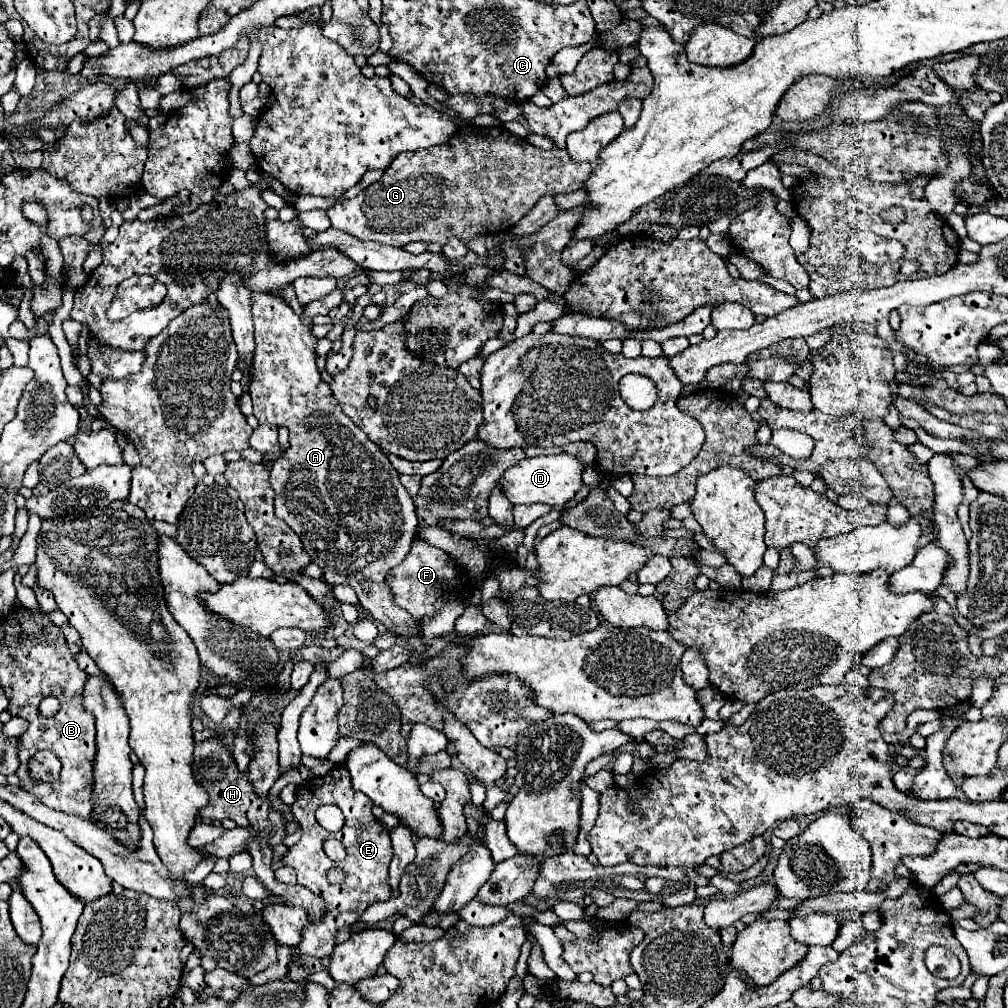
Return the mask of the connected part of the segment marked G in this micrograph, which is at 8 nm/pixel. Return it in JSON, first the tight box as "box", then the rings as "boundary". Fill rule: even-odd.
{"box":[327,125,593,247],"boundary":[[[475,125],[461,127],[453,133],[449,143],[435,145],[419,151],[405,151],[385,169],[383,177],[361,191],[355,199],[339,201],[327,211],[333,229],[341,229],[361,241],[377,241],[383,245],[405,247],[407,243],[425,241],[439,243],[457,237],[469,241],[487,233],[509,231],[519,219],[523,219],[543,195],[573,193],[583,187],[593,167],[589,163],[575,163],[567,149],[543,151],[529,145],[525,139],[511,135],[503,127],[477,129]]]}

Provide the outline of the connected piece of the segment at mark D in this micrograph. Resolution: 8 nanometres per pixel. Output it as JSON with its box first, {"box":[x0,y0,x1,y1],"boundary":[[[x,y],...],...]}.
{"box":[499,453,585,509],"boundary":[[[571,453],[527,457],[505,471],[505,475],[499,479],[499,487],[503,489],[503,493],[509,497],[509,501],[513,505],[547,503],[547,505],[559,509],[567,501],[571,501],[575,497],[575,493],[585,485],[583,471],[585,471],[585,465],[581,465],[581,461]]]}

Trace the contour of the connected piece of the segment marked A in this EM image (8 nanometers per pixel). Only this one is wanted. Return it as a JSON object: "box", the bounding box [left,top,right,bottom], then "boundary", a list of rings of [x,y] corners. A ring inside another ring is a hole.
{"box":[249,291,425,655],"boundary":[[[273,291],[253,293],[251,311],[255,321],[255,351],[251,365],[249,395],[253,399],[253,413],[259,423],[283,425],[289,429],[289,451],[283,463],[271,465],[271,487],[275,489],[275,515],[283,519],[303,541],[303,549],[311,555],[313,563],[323,569],[323,577],[329,585],[345,583],[351,585],[359,597],[359,603],[377,619],[381,625],[397,631],[403,637],[415,637],[411,641],[413,653],[421,655],[425,645],[419,641],[419,627],[401,607],[393,603],[393,595],[385,583],[389,569],[399,565],[411,543],[415,541],[417,515],[411,495],[399,481],[399,473],[389,463],[387,455],[379,445],[369,441],[365,433],[341,411],[333,399],[329,385],[321,379],[317,369],[317,337],[311,327],[289,307],[289,303]]]}

